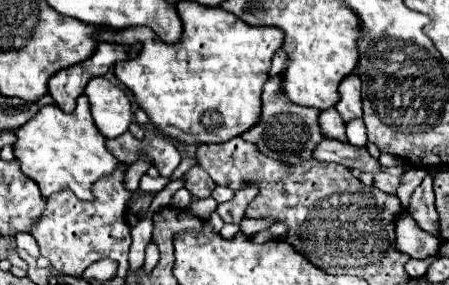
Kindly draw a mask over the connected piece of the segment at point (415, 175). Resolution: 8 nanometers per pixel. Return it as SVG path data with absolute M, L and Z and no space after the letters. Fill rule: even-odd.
M412 167L402 175L396 195L398 195L398 199L400 199L400 203L402 203L404 207L408 207L408 203L410 203L410 195L414 193L414 189L422 183L422 179L424 179L426 175L427 170L422 167Z

